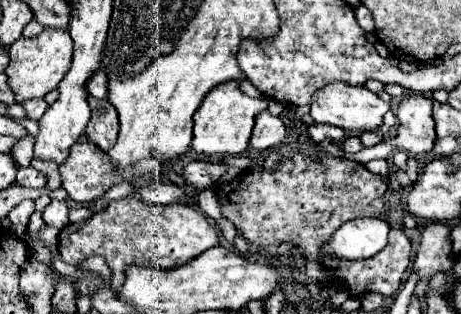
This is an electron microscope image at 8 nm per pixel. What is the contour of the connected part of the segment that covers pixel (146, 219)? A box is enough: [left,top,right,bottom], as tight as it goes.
[58,196,218,292]

